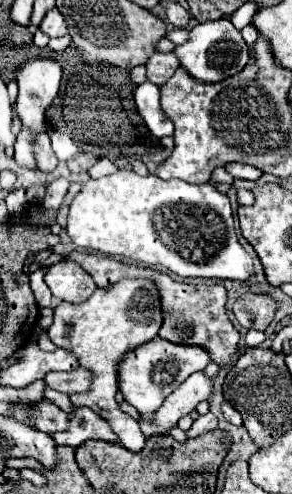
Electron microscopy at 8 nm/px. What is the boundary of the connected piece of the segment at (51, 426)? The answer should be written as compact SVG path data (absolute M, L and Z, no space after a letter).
M41 400L33 416L35 416L35 428L45 434L65 432L69 424L69 416L49 400Z

